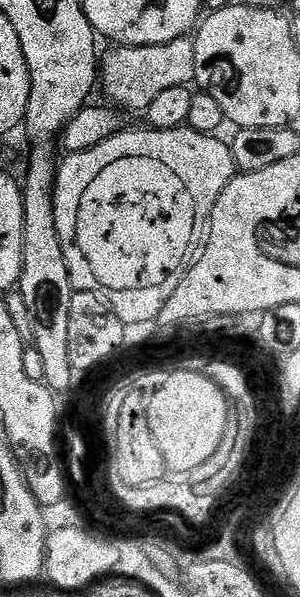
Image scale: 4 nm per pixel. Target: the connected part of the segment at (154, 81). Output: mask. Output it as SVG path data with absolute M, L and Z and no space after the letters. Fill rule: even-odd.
M190 36L173 39L173 43L161 43L149 47L124 45L112 48L112 53L101 61L101 89L107 92L106 100L116 106L127 109L146 111L149 103L166 91L168 87L190 86L195 79L197 51ZM111 100L111 101L110 101ZM119 104L119 105L118 105ZM127 108L127 109L126 109Z

